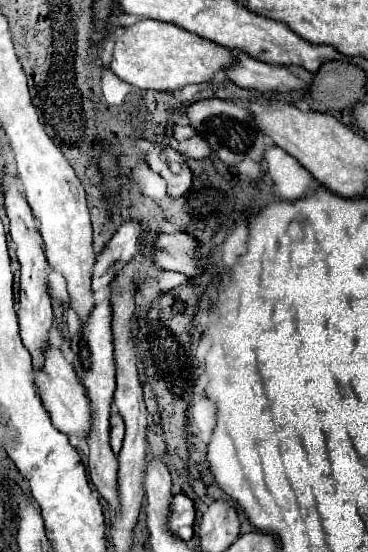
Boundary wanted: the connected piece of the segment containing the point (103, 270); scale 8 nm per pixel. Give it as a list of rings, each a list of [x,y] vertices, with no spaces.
[[[131,217],[127,219],[117,233],[111,237],[109,245],[105,247],[105,251],[97,257],[95,263],[95,273],[93,273],[93,291],[107,287],[111,283],[111,277],[115,277],[115,273],[133,259],[135,251],[137,251],[137,241],[143,233],[141,221]]]

